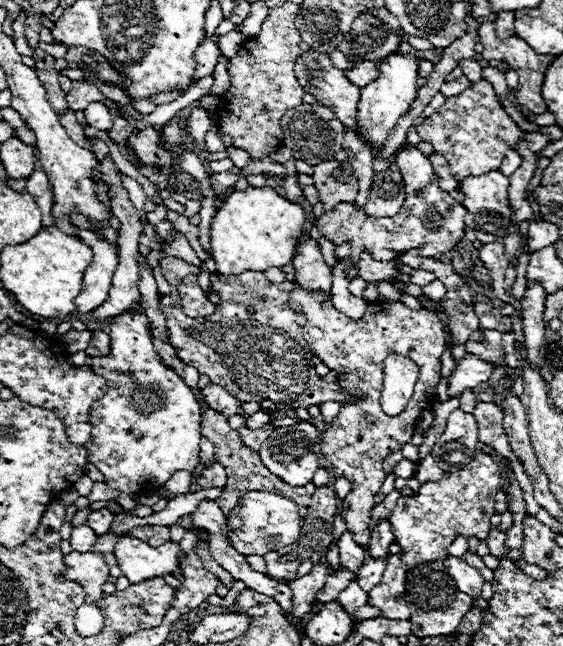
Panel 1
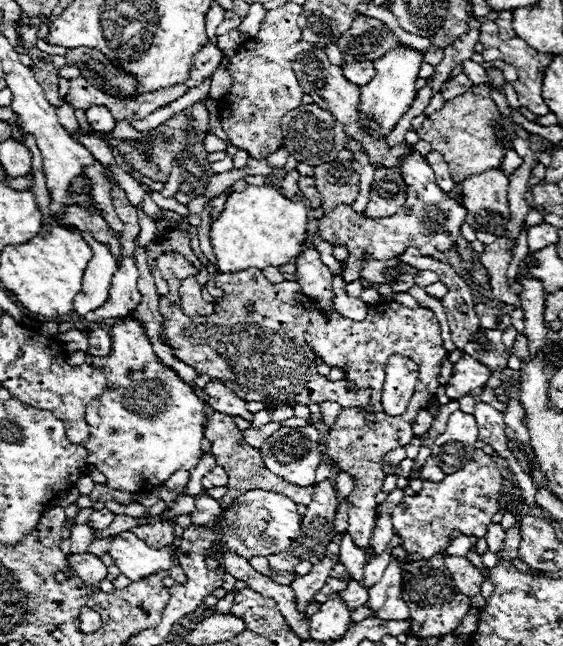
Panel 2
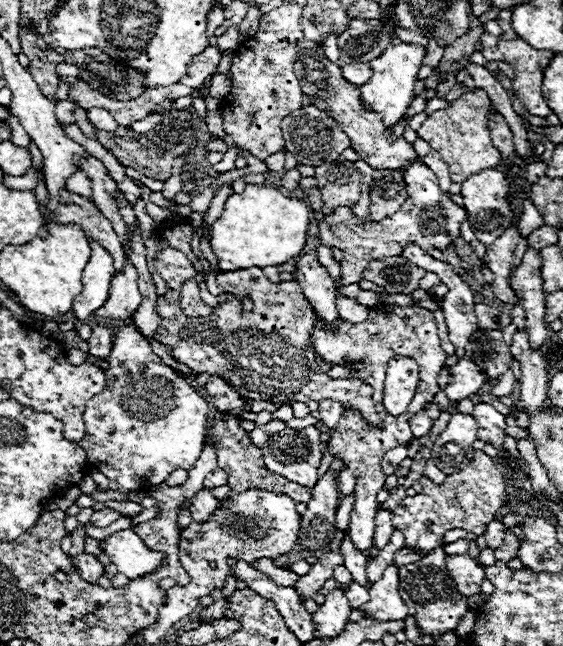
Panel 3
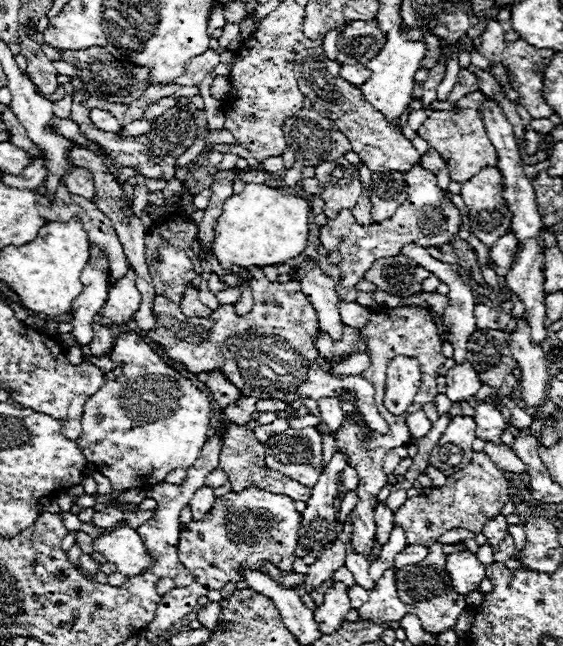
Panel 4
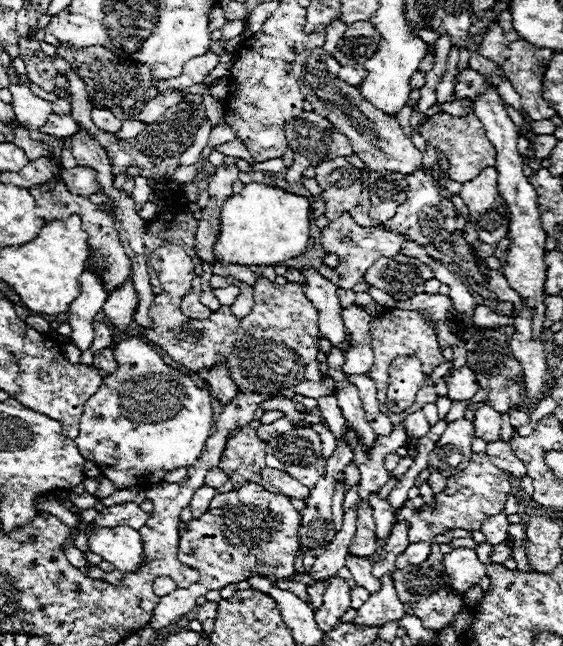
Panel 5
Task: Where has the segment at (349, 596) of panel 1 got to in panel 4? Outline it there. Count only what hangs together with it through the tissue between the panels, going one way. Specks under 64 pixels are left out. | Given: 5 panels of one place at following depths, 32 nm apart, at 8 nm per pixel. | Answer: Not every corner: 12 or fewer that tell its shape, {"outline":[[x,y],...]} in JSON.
{"outline":[[354,584],[348,588],[352,608],[368,602],[368,590]]}

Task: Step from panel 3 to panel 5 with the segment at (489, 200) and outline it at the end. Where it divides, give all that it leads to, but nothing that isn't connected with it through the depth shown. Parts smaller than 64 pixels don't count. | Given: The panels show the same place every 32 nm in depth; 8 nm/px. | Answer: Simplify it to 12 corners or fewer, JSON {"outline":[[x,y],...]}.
{"outline":[[496,168],[466,182],[460,198],[478,238],[508,234],[510,212],[498,192]]}

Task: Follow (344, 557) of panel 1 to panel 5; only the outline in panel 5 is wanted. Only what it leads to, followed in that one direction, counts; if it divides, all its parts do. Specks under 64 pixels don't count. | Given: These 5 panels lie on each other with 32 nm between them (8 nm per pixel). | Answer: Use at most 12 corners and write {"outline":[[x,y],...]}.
{"outline":[[350,554],[346,568],[358,586],[368,592],[380,590],[372,576],[372,562]]}

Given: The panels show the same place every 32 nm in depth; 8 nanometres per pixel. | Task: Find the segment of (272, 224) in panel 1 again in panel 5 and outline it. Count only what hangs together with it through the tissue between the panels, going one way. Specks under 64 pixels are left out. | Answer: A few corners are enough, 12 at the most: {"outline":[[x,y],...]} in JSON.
{"outline":[[266,184],[228,198],[222,264],[274,266],[310,240],[310,200]]}

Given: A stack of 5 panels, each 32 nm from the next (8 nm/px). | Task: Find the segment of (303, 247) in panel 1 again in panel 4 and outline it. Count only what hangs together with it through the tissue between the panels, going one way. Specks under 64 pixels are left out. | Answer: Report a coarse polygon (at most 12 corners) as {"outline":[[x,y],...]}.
{"outline":[[308,262],[302,292],[318,312],[320,332],[342,338],[336,284]]}

